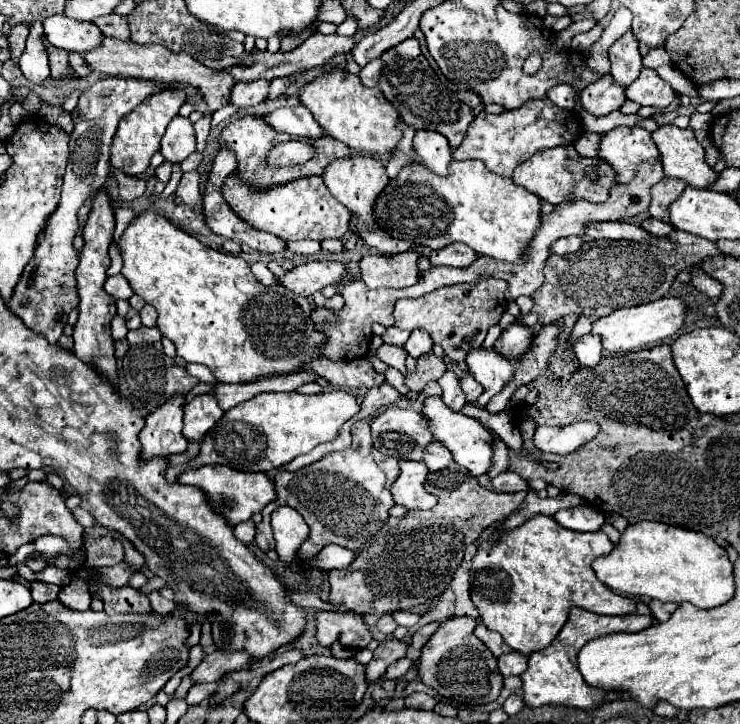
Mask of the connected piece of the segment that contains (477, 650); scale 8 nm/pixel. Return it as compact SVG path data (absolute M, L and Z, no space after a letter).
M453 616L443 622L431 640L423 646L419 658L419 678L437 690L439 696L463 706L489 704L499 696L503 676L497 670L497 658L473 634L477 620L471 616Z

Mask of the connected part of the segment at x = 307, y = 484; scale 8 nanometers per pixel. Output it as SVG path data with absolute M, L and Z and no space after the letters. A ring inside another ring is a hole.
M357 420L351 426L351 436L353 444L345 452L331 452L323 456L319 462L305 466L297 472L281 472L281 470L275 472L273 482L277 500L265 506L265 510L261 512L263 520L257 526L255 542L261 550L273 548L271 542L267 542L271 538L267 530L271 528L269 516L275 506L295 508L311 528L307 540L301 544L297 552L297 558L301 562L309 560L311 556L317 556L327 544L341 544L349 550L359 550L369 540L373 540L379 528L383 528L385 520L389 518L389 510L395 506L395 502L389 492L389 478L385 476L385 472L379 468L379 464L371 454L373 440L369 420Z

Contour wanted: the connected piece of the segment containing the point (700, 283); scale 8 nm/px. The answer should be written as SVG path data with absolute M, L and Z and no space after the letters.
M693 276L691 284L693 284L697 290L701 290L703 294L711 296L711 298L717 298L717 296L723 294L723 284L717 282L717 280L713 280L711 276Z

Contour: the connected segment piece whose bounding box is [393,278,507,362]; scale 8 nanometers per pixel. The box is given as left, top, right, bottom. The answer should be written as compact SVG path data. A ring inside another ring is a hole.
M485 278L477 284L457 284L457 286L441 286L431 294L425 294L415 300L399 300L395 304L395 326L401 330L425 330L433 338L437 346L445 350L445 354L453 362L463 362L469 350L479 348L487 330L495 326L505 312L507 284L499 278Z

